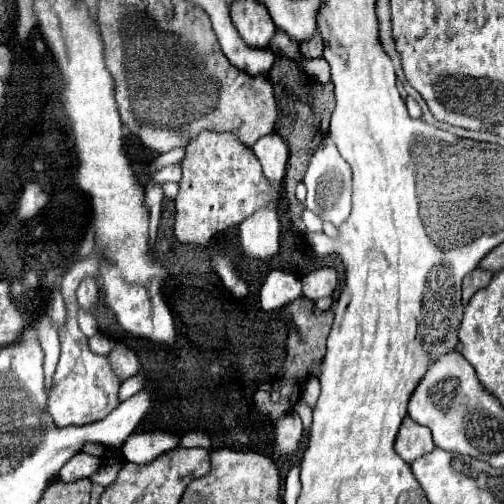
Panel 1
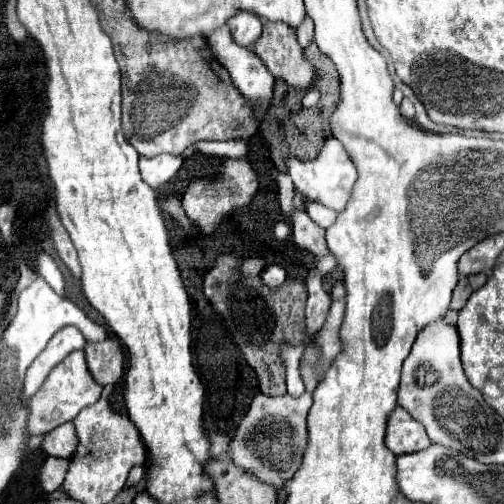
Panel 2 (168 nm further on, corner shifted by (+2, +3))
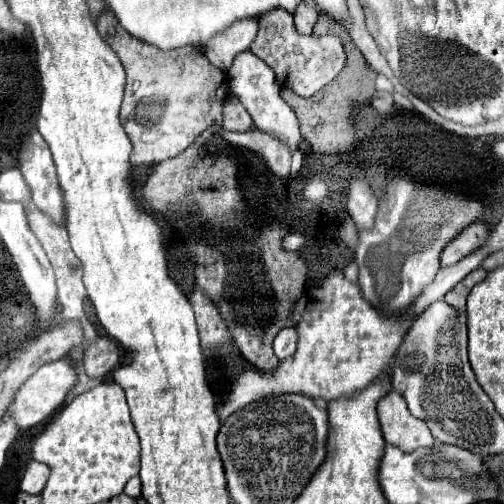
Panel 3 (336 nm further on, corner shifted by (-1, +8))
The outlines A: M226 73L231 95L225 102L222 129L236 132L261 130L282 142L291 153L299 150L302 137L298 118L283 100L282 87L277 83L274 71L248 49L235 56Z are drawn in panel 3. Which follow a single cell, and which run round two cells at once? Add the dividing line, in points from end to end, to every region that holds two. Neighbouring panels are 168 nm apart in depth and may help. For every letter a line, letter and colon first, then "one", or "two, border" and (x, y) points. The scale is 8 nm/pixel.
A: two, border (231, 94), (243, 106), (254, 128)

